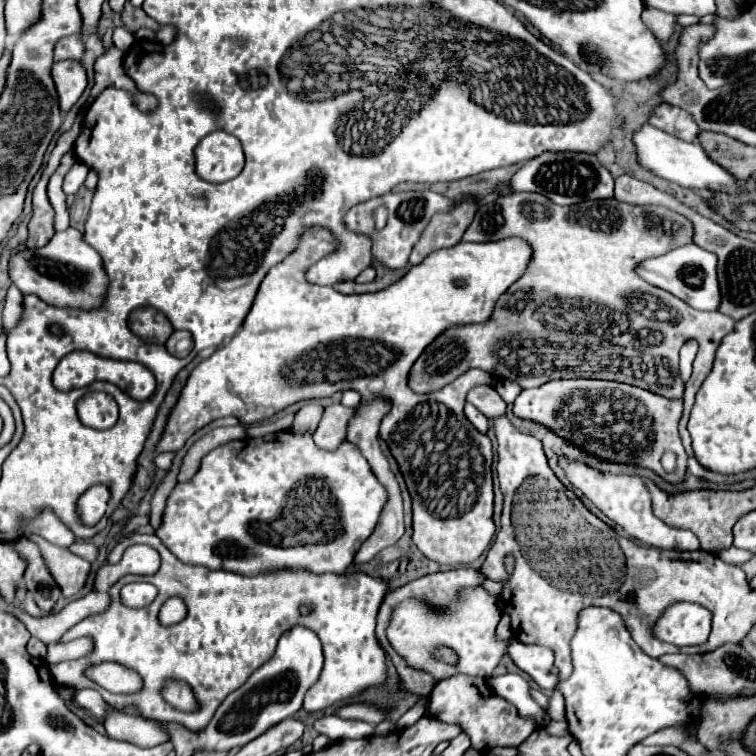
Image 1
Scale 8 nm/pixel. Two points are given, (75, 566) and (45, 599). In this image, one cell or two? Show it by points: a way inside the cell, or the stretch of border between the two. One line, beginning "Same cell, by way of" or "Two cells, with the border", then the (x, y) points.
Two cells, with the border (27, 535), (39, 547), (48, 572), (53, 576), (55, 583), (58, 583), (62, 591), (63, 599)

